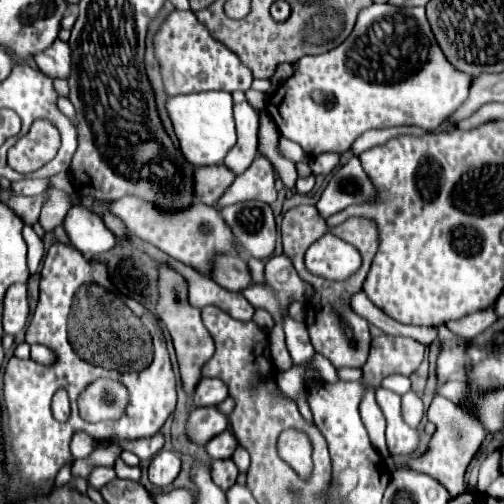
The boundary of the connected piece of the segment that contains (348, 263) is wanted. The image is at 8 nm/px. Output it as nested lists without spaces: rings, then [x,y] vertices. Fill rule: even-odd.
[[[330,231],[306,251],[306,267],[326,279],[344,279],[360,267],[358,251]]]

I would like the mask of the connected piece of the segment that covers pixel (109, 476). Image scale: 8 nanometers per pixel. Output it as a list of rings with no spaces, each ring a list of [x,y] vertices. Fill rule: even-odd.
[[[98,467],[98,469],[92,471],[92,475],[90,475],[88,481],[90,481],[96,489],[100,489],[104,483],[108,483],[108,481],[112,481],[112,479],[116,479],[114,467]]]

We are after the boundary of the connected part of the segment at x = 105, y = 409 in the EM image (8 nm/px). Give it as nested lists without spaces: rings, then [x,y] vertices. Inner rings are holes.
[[[96,379],[78,397],[80,415],[90,423],[118,420],[124,415],[126,405],[128,405],[128,389],[124,387],[124,383],[120,383],[116,379]],[[104,391],[110,391],[116,397],[114,405],[102,403]]]

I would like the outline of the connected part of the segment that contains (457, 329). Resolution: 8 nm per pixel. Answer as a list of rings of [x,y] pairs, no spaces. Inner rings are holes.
[[[488,307],[486,311],[477,311],[466,315],[466,317],[462,317],[462,319],[448,321],[446,327],[456,335],[464,337],[464,339],[472,339],[472,337],[480,335],[480,333],[491,327],[494,321],[496,321],[494,309]]]

